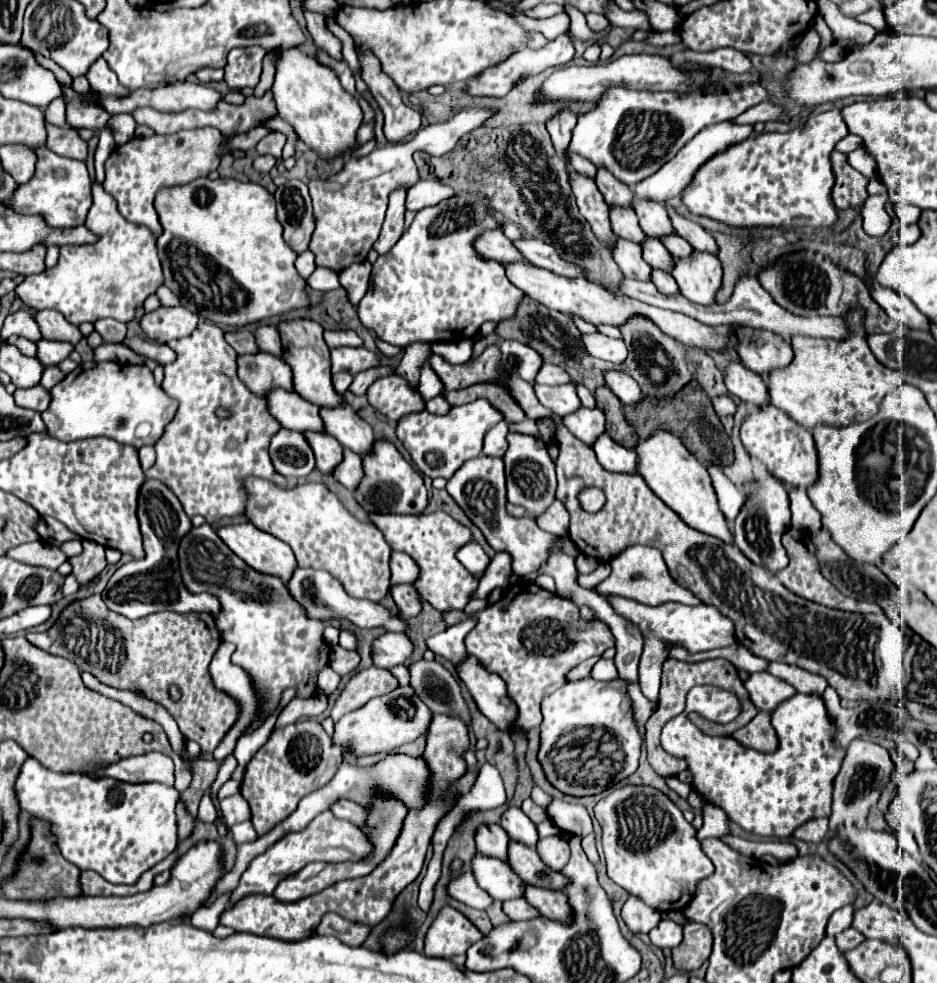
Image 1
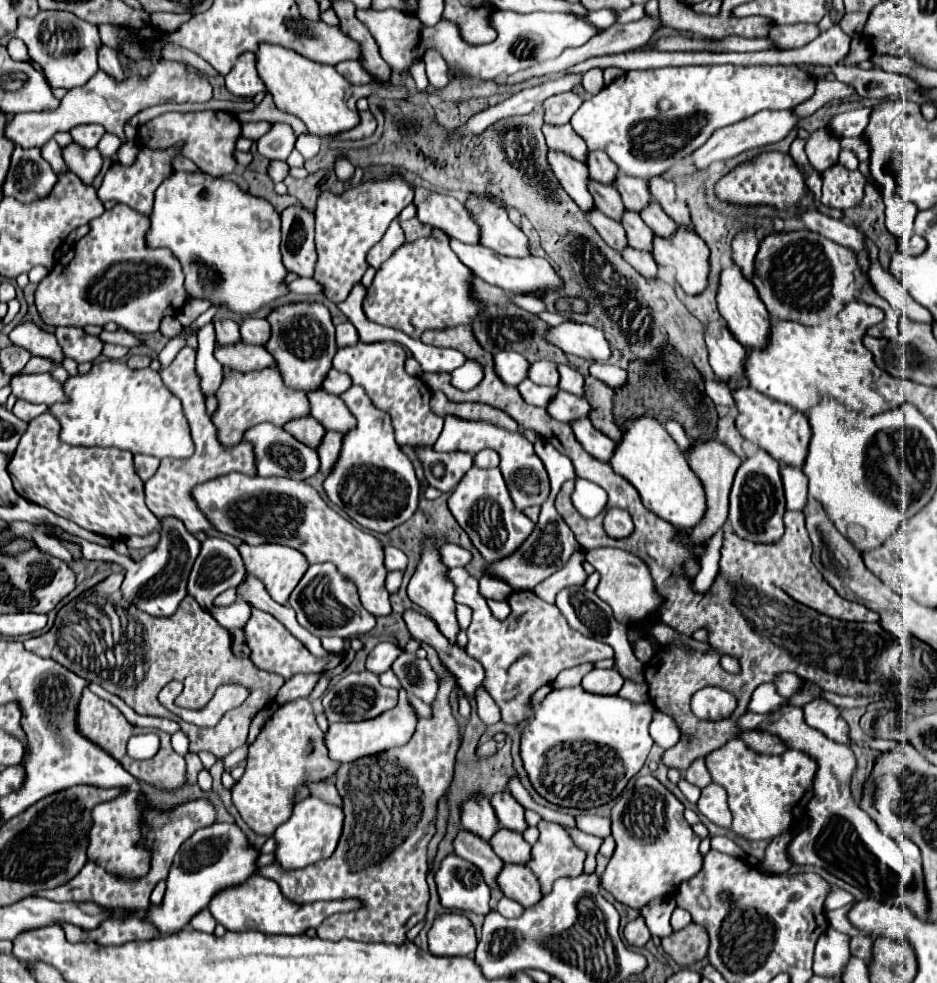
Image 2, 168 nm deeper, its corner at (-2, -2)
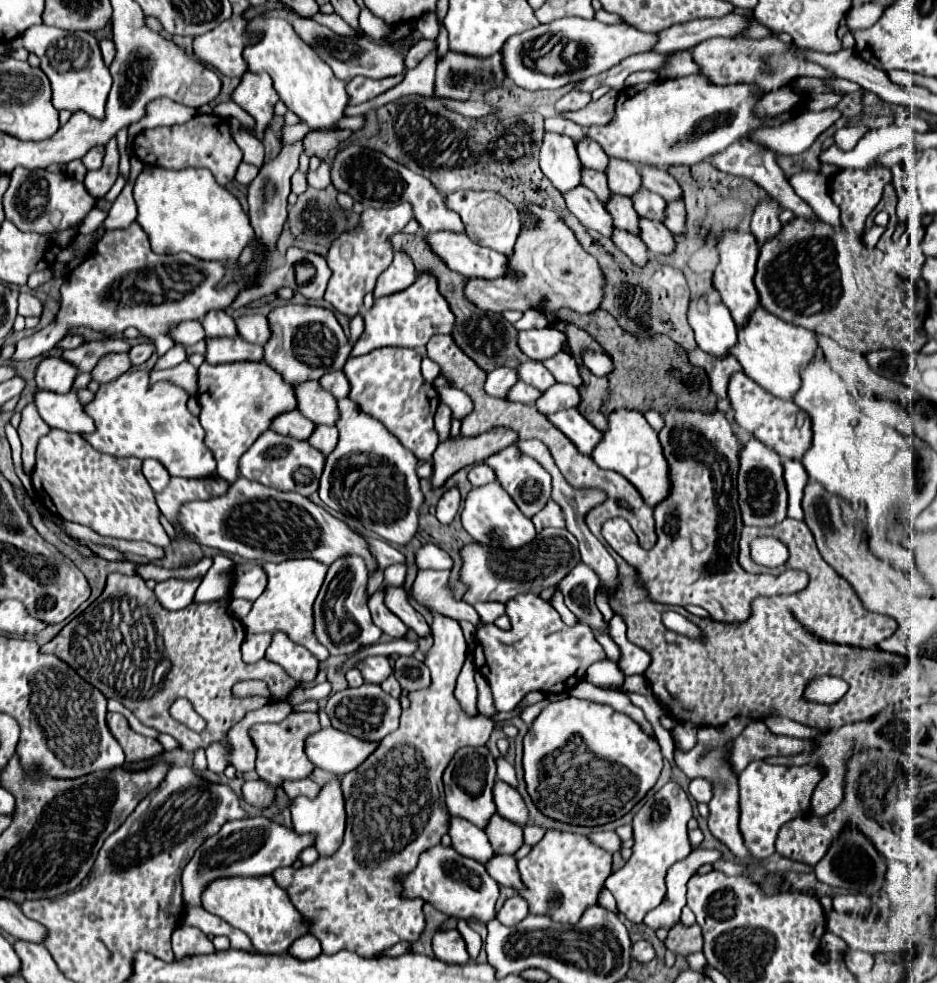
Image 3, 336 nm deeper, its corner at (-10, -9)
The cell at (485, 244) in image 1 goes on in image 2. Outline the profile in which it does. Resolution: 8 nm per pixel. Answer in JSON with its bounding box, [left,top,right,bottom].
[414,184,480,244]

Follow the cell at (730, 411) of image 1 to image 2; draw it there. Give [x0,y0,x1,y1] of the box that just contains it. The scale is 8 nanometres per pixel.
[704,378,734,406]

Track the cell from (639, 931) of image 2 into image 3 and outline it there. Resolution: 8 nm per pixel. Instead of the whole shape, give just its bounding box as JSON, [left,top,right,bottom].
[632,941,654,963]

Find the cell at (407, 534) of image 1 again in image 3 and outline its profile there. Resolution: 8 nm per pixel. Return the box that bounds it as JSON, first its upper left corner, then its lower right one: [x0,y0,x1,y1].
[272,609,494,957]

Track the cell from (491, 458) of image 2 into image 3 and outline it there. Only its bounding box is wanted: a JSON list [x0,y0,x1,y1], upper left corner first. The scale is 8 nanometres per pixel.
[468,463,496,487]

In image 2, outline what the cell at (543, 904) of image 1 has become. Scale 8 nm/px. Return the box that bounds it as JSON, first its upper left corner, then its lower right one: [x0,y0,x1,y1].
[498,864,542,908]

